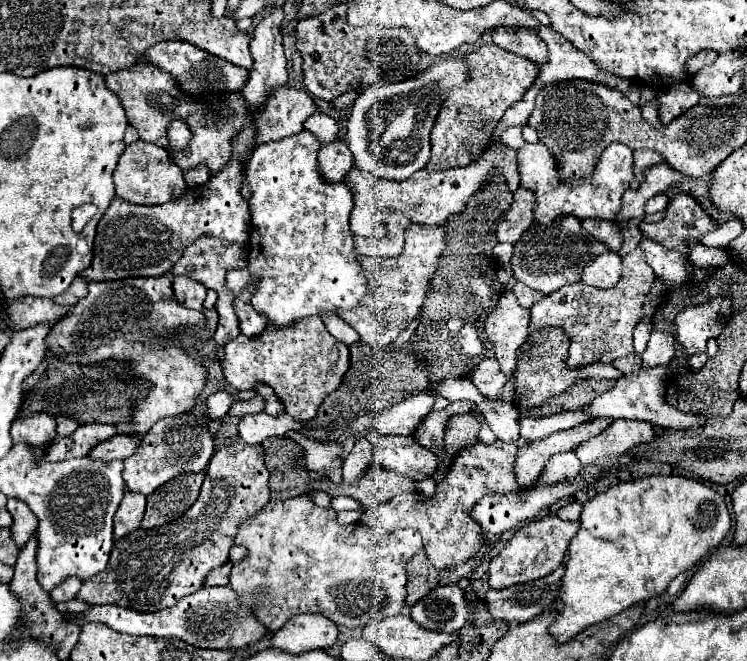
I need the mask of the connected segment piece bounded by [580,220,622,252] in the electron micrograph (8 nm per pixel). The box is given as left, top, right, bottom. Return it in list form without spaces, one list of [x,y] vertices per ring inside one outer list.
[[[584,220],[580,222],[582,228],[586,232],[590,232],[592,236],[596,236],[598,240],[602,240],[602,244],[608,246],[608,250],[612,252],[620,252],[622,246],[622,232],[616,224],[606,222],[606,220]]]

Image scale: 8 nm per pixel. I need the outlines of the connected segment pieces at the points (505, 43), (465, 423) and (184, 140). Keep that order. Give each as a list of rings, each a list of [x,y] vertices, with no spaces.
[[[496,28],[492,30],[492,42],[534,64],[542,66],[548,62],[548,48],[544,40],[528,28]]]
[[[458,414],[448,420],[446,428],[446,450],[450,456],[456,456],[464,446],[472,444],[478,438],[480,424],[474,422],[472,414]]]
[[[174,120],[168,128],[168,138],[170,138],[170,150],[174,148],[174,152],[180,152],[188,146],[190,142],[190,130],[186,126],[184,120]]]

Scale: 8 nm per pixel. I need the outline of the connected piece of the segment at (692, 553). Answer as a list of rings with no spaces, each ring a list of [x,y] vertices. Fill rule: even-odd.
[[[648,476],[634,482],[620,482],[606,492],[596,494],[584,504],[580,530],[570,542],[566,572],[558,590],[562,608],[556,608],[556,618],[548,632],[558,644],[572,640],[586,626],[598,624],[632,604],[660,596],[668,584],[682,572],[698,564],[712,548],[716,548],[730,530],[730,514],[724,498],[698,480],[682,476]]]

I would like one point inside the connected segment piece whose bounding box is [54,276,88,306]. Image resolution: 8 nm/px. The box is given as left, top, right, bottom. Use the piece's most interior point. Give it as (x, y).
(78, 289)

